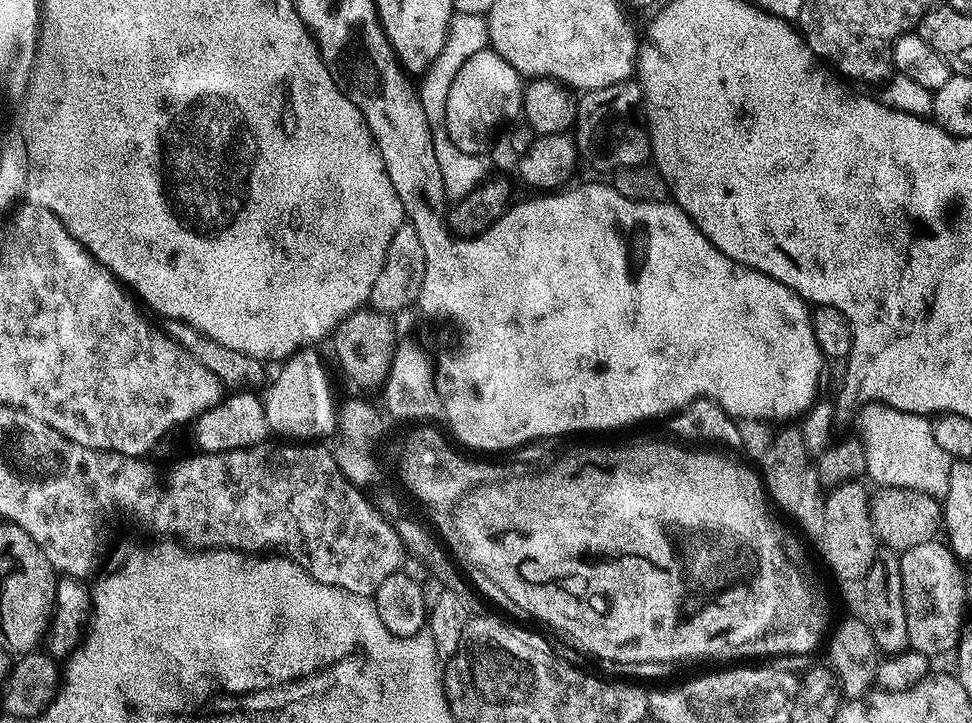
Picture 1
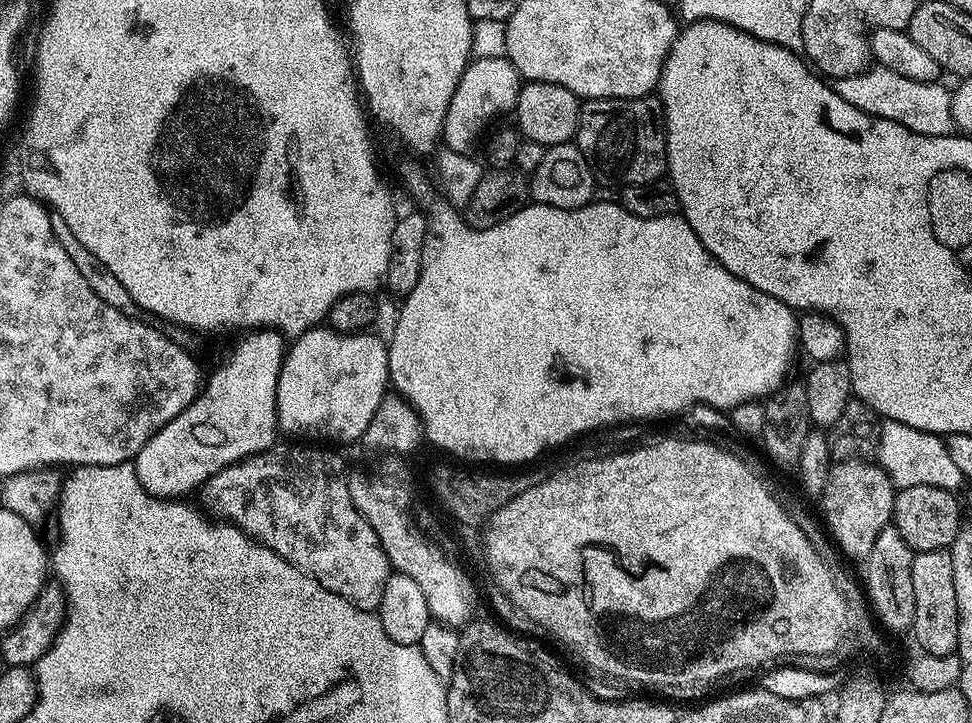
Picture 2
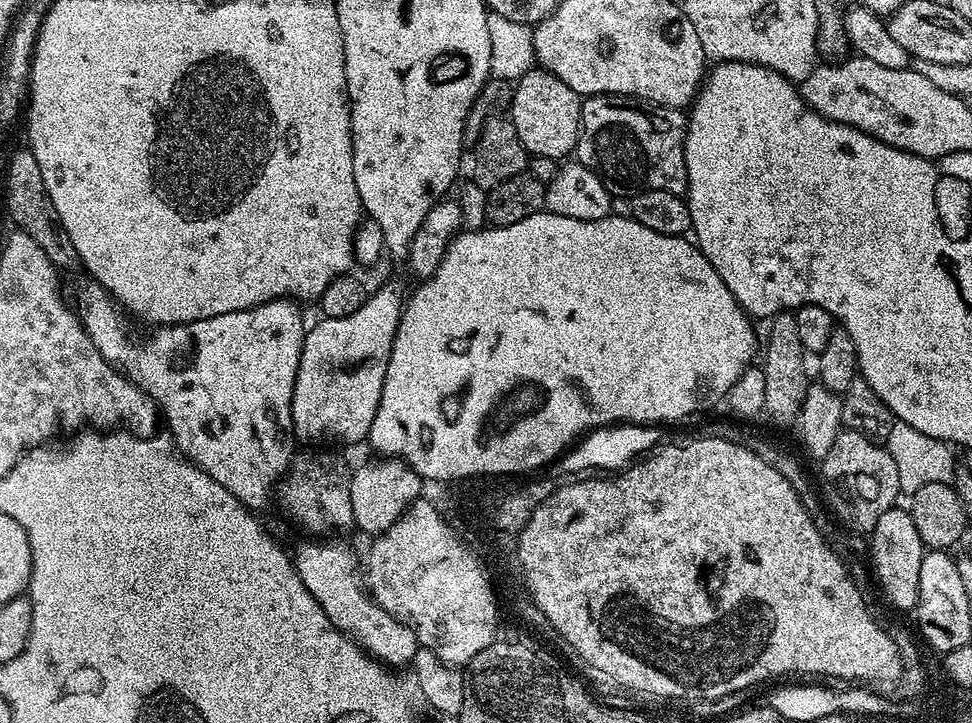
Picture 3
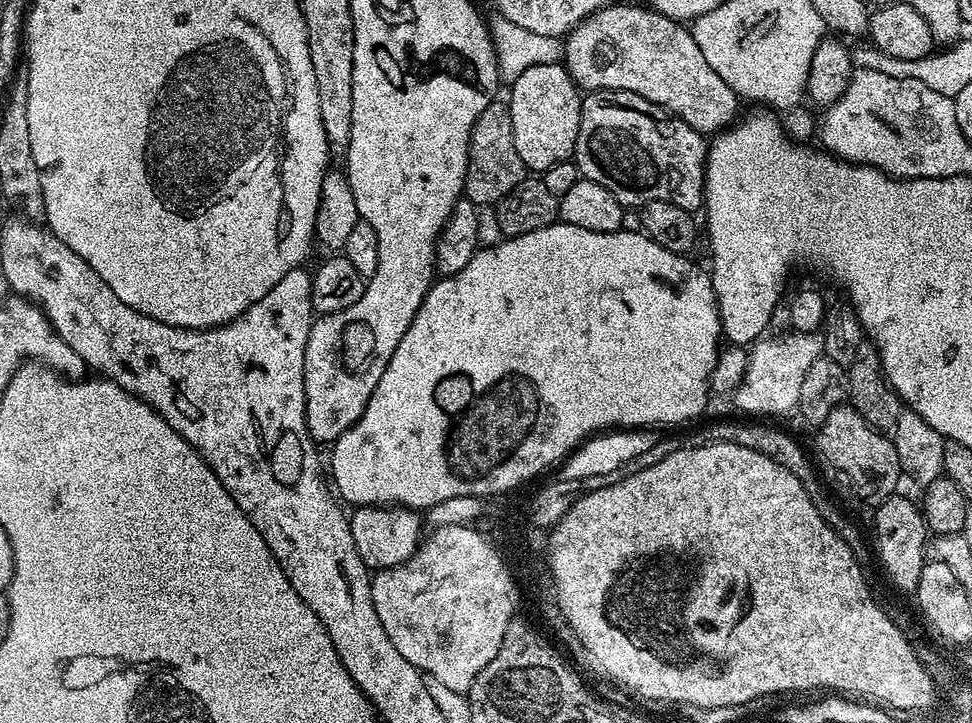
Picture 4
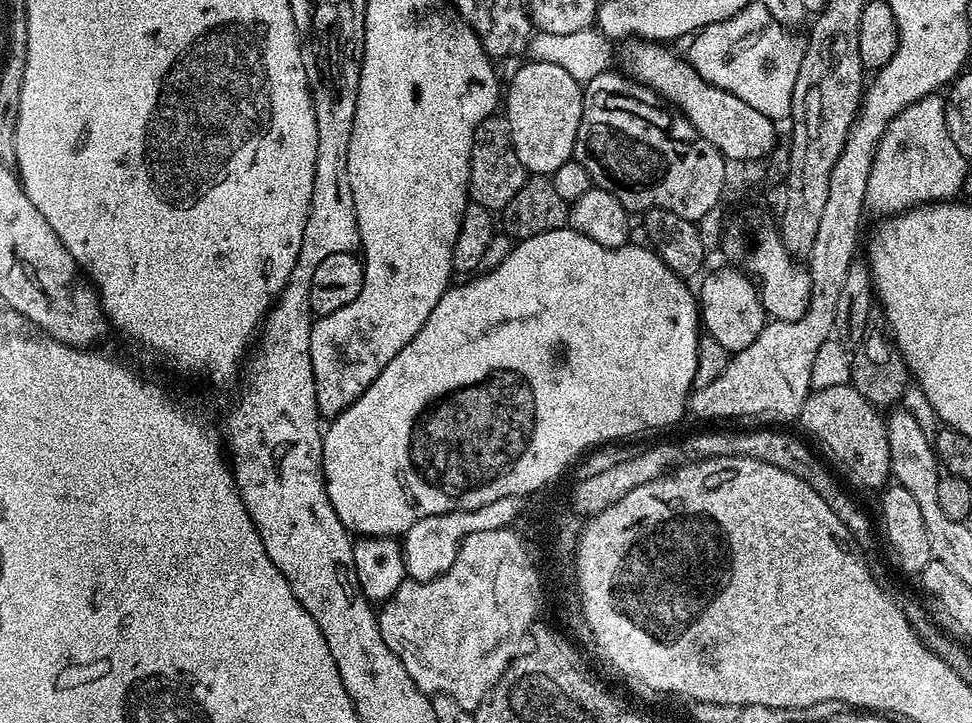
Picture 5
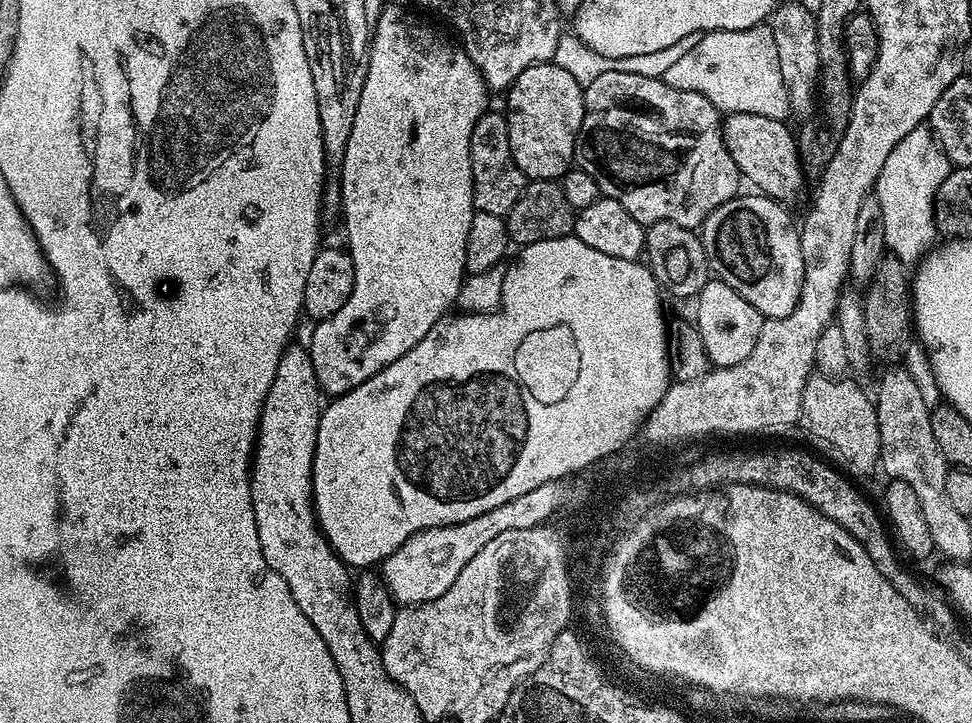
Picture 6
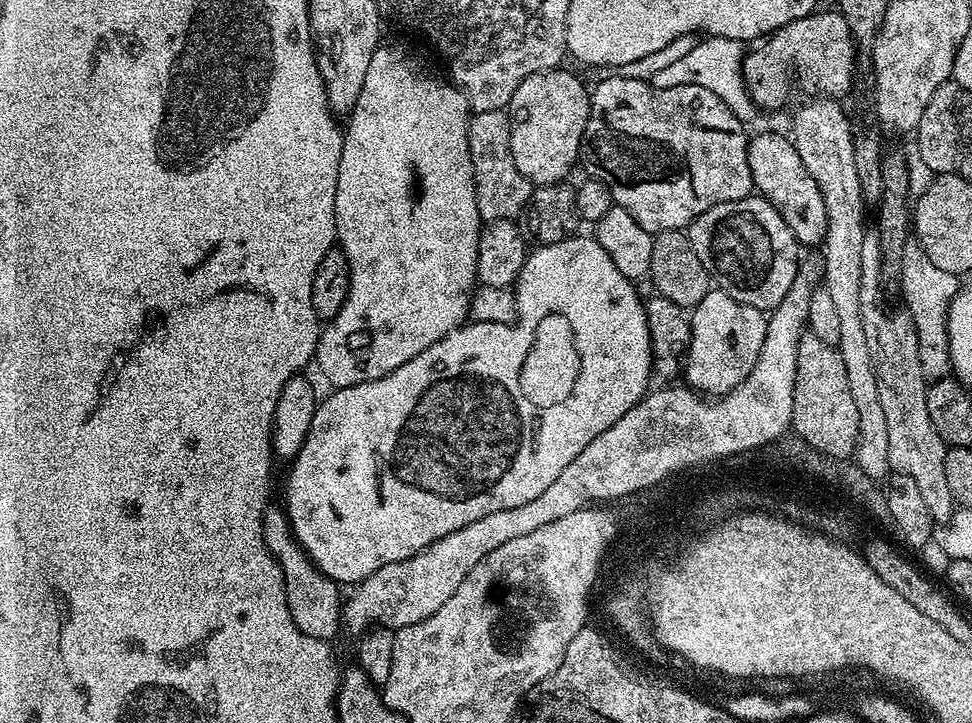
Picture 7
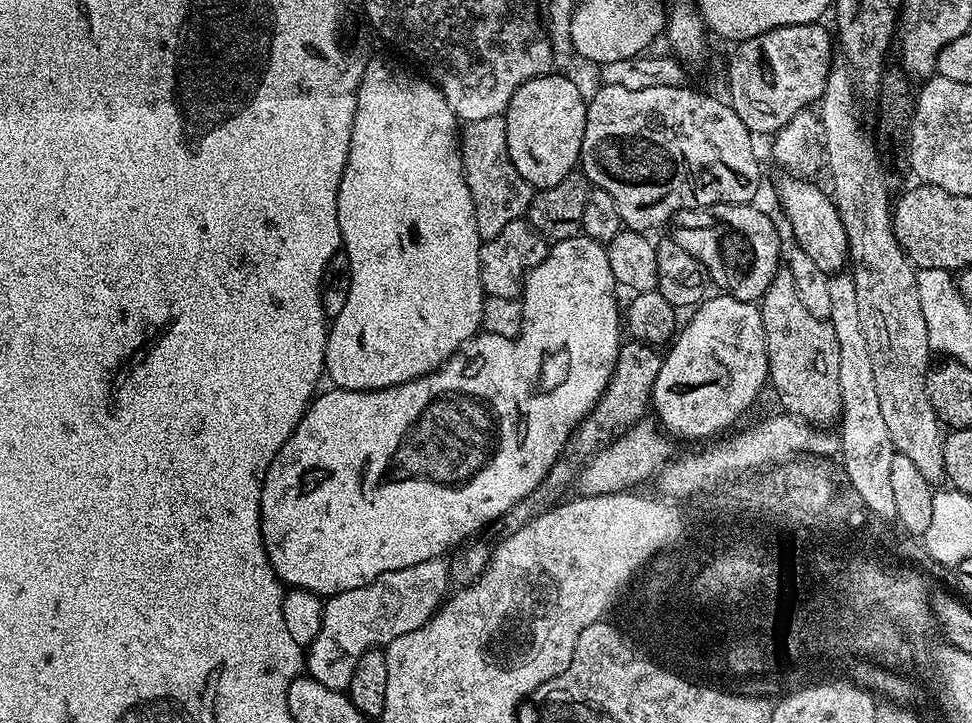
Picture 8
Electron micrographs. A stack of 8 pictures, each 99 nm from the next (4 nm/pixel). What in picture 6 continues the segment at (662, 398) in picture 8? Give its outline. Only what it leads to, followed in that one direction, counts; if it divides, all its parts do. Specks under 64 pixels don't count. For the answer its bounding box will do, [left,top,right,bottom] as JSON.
[694,278,762,368]

